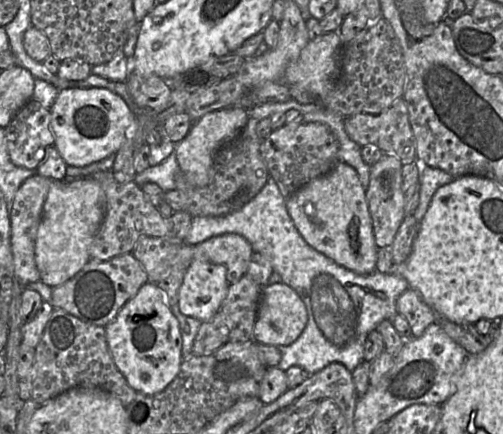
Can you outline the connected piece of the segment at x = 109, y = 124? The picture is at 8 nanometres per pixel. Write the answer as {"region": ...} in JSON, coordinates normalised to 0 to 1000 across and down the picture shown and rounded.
{"region":[[[145,200],[117,210],[99,251],[107,339],[137,382],[169,385],[231,355],[270,265],[243,224],[211,203]]]}

